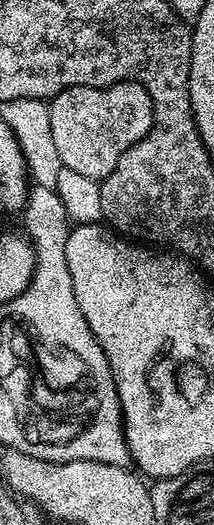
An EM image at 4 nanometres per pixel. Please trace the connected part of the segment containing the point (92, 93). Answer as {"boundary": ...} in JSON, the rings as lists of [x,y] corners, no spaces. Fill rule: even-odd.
{"boundary":[[[136,81],[115,83],[104,89],[99,87],[64,87],[58,95],[48,100],[51,137],[62,167],[73,169],[84,177],[95,180],[106,179],[115,169],[119,157],[131,143],[138,143],[153,124],[153,106],[145,84]]]}

